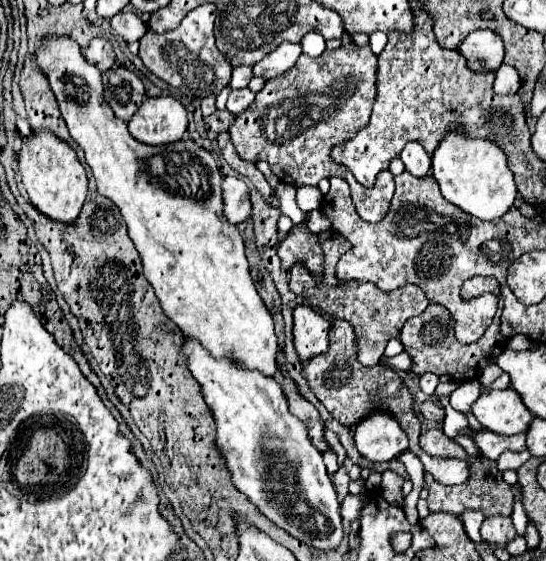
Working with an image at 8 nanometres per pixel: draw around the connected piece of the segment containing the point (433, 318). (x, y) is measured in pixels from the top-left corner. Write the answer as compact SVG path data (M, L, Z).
M500 299L498 303L498 310L493 318L491 327L485 331L485 335L471 343L471 345L461 345L457 339L455 339L455 321L451 317L451 313L435 303L435 305L429 305L421 315L409 319L405 325L403 325L403 331L401 331L401 343L405 345L405 351L411 355L415 367L411 369L413 373L417 375L423 375L423 373L435 373L435 375L449 375L453 381L473 381L473 379L479 379L483 369L493 363L497 359L497 355L503 351L503 345L505 345L505 337L501 335L499 331L499 323L501 323L501 313L503 309L503 302Z

